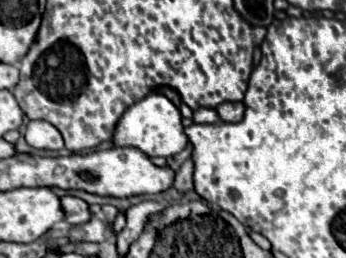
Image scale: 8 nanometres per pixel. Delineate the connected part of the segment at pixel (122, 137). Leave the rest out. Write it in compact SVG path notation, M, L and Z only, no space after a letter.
M152 92L140 102L132 104L124 114L122 120L118 122L116 134L114 134L114 144L116 146L136 146L148 156L172 156L178 154L186 148L188 136L184 134L184 124L182 124L182 114L180 110L162 94Z

